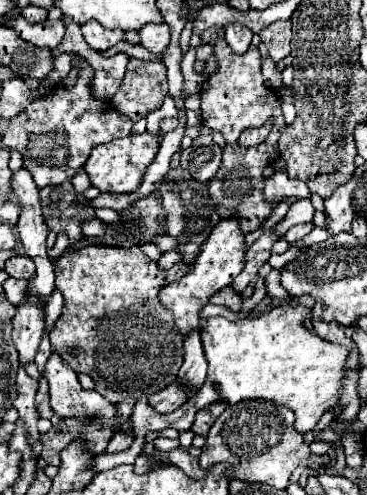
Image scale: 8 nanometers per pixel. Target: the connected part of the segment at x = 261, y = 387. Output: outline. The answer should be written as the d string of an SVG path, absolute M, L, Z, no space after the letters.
M290 302L288 306L272 308L268 314L258 318L244 318L236 322L230 322L226 318L208 318L208 330L200 332L208 360L208 378L204 386L192 396L190 402L184 402L184 406L170 414L158 414L148 404L148 398L140 398L130 416L134 426L134 444L130 446L132 450L118 454L98 454L96 470L102 472L118 464L134 464L136 456L140 455L140 450L144 447L148 432L160 432L167 428L188 430L194 422L194 414L216 402L232 406L242 400L266 400L272 404L288 406L296 416L294 428L300 434L310 432L324 410L338 404L338 388L346 368L348 348L330 344L320 336L308 332L302 326L302 318L306 314L306 306Z

